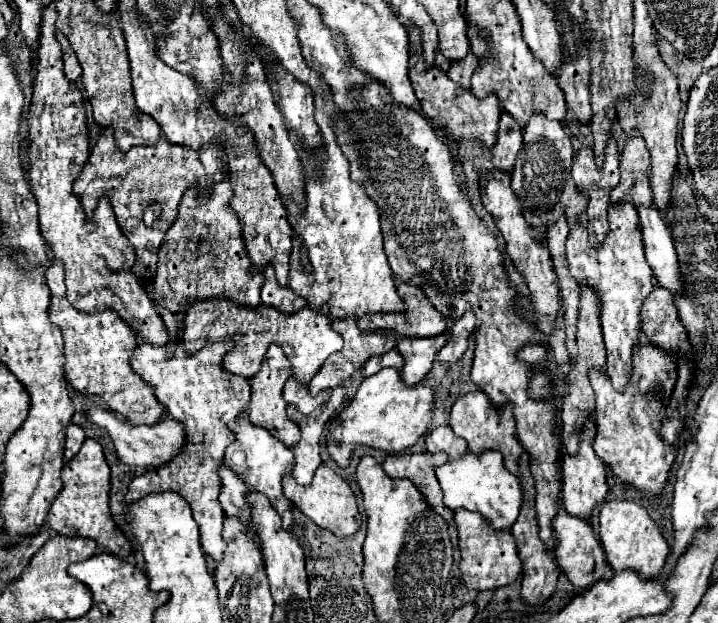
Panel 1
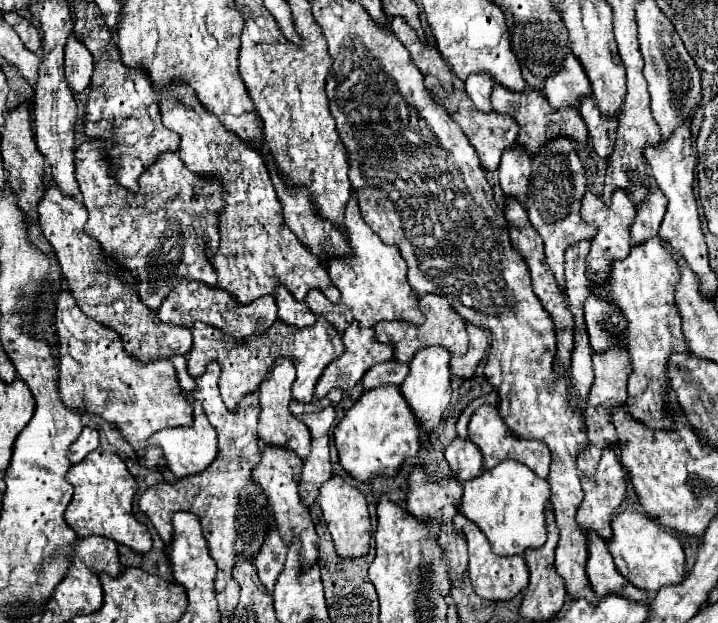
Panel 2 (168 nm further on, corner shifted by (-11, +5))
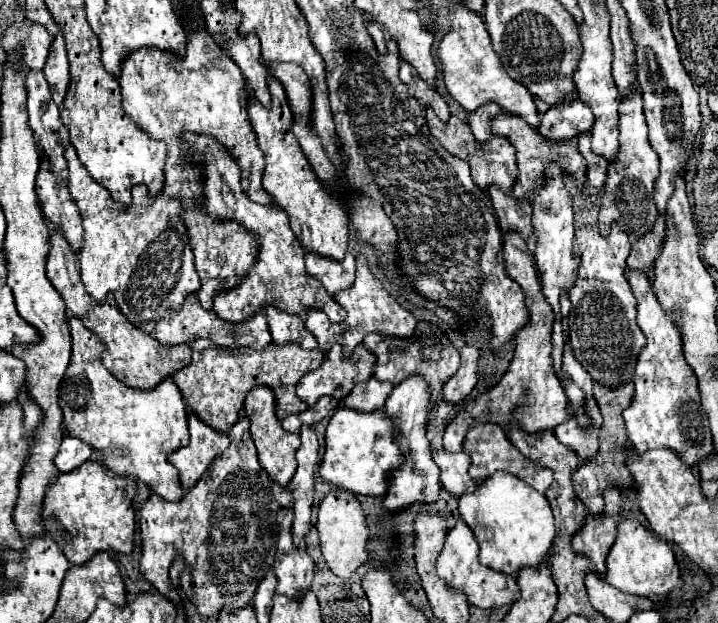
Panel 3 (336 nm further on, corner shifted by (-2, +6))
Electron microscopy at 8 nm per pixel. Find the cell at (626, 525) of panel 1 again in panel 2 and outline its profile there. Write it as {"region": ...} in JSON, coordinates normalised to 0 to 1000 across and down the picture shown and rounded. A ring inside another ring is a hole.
{"region":[[[868,820],[851,836],[854,859],[848,865],[848,884],[857,907],[868,923],[890,945],[915,952],[923,939],[948,936],[954,926],[954,891],[946,865],[912,839],[907,830],[890,820]]]}

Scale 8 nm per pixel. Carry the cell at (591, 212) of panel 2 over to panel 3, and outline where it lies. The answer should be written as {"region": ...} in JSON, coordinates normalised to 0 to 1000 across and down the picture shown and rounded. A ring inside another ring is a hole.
{"region":[[[858,360],[847,382],[825,366],[802,372],[799,411],[808,414],[805,449],[794,465],[797,485],[791,507],[791,543],[799,575],[816,587],[825,613],[844,623],[861,623],[880,610],[889,581],[889,562],[900,552],[900,539],[886,517],[886,478],[872,449],[872,414],[877,411],[877,382]]]}

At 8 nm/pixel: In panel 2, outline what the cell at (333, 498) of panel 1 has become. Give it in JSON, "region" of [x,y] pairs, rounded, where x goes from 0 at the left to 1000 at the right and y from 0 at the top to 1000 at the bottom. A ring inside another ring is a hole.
{"region":[[[464,762],[458,772],[450,775],[450,782],[444,782],[442,807],[447,814],[453,836],[455,836],[455,846],[464,862],[469,888],[475,894],[508,891],[514,884],[514,868],[517,868],[517,833],[514,833],[508,795],[497,782],[486,778],[475,762]]]}

